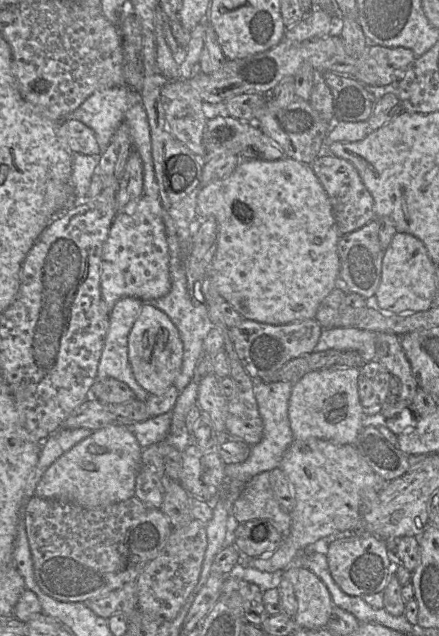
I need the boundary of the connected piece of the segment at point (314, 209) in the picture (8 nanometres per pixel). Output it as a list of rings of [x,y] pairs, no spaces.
[[[289,157],[267,161],[241,159],[235,170],[226,178],[219,179],[201,187],[198,191],[197,217],[213,217],[217,222],[216,249],[210,263],[210,277],[217,292],[244,318],[260,323],[282,325],[298,320],[313,319],[322,300],[335,287],[340,262],[337,243],[340,238],[331,205],[325,190],[314,174],[311,165]]]

